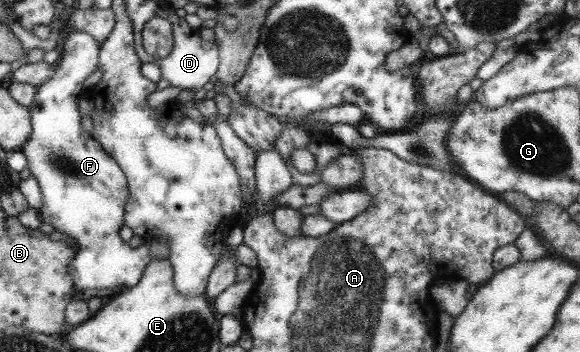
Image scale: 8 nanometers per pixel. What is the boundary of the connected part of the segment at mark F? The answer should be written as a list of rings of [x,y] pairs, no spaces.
[[[71,32],[63,39],[62,52],[54,64],[55,71],[48,81],[36,86],[36,93],[29,107],[31,135],[28,142],[20,147],[26,157],[26,167],[30,171],[42,193],[42,208],[38,210],[42,223],[50,225],[54,231],[59,231],[74,239],[77,244],[76,253],[68,263],[68,274],[73,281],[74,291],[82,289],[113,289],[125,285],[134,287],[140,280],[146,264],[149,264],[150,253],[143,243],[131,248],[118,236],[118,230],[123,225],[124,204],[129,191],[127,181],[118,164],[90,138],[88,132],[81,127],[81,114],[78,112],[78,100],[88,94],[82,85],[92,72],[97,70],[99,57],[98,42],[90,35]]]

